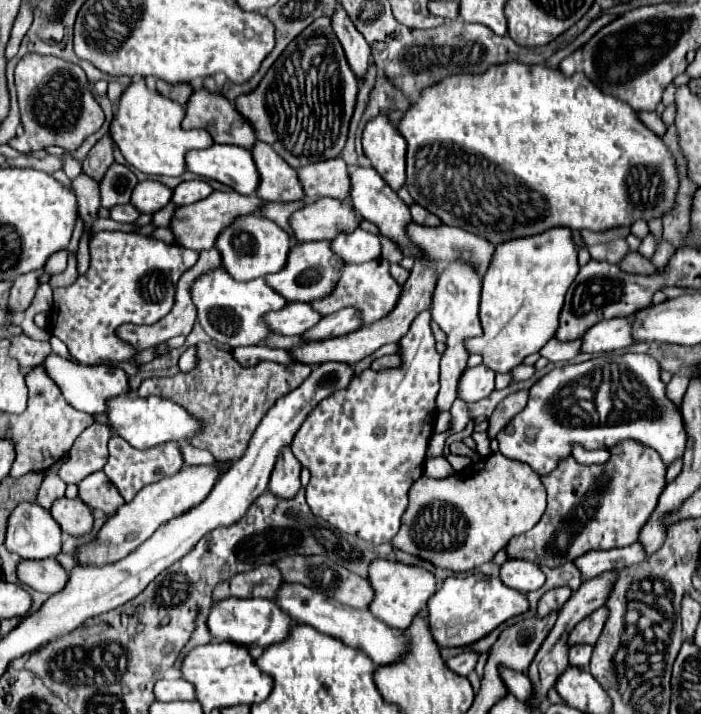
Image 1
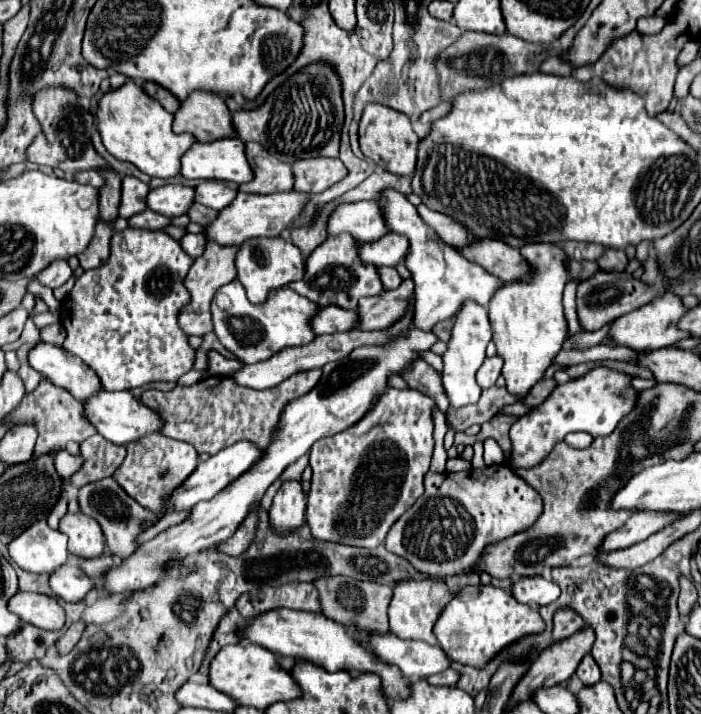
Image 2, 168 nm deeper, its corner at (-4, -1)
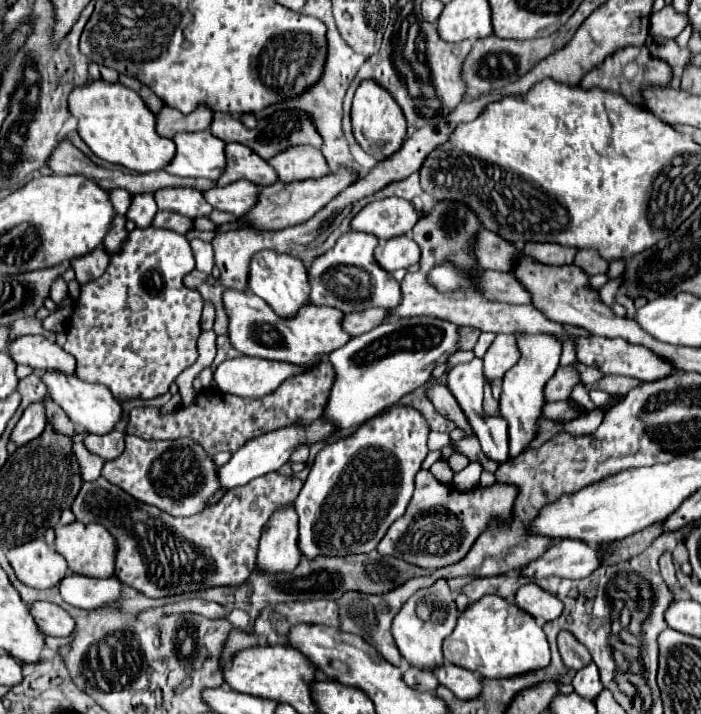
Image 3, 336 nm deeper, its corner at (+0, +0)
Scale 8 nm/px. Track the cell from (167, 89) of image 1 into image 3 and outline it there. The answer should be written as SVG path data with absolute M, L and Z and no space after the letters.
M139 86L137 94L143 98L143 102L149 106L149 110L151 110L153 114L157 114L157 112L163 108L163 100L161 100L159 96L155 96L155 94L153 94L149 88L145 88L145 86Z

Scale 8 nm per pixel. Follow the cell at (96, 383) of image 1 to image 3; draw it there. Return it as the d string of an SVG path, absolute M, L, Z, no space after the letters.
M23 336L13 340L9 342L9 354L17 364L25 364L35 370L57 370L75 374L73 356L45 336Z

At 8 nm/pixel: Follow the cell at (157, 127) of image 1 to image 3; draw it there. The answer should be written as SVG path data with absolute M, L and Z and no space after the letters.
M97 80L97 82L89 82L83 88L75 88L69 96L69 110L71 114L79 120L79 134L85 140L85 144L103 160L113 162L113 164L121 164L129 170L135 172L157 172L163 170L175 156L175 142L169 138L161 138L157 134L157 116L145 106L145 102L141 100L141 96L129 88L125 88L123 84L115 82L109 84L105 80Z

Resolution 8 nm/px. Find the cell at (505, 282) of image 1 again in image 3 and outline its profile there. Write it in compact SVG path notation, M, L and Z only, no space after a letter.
M515 334L519 360L517 364L503 376L503 392L501 392L501 416L509 424L509 459L519 456L519 452L531 442L535 436L535 424L541 414L541 406L545 404L543 386L555 374L561 356L561 340L549 334Z

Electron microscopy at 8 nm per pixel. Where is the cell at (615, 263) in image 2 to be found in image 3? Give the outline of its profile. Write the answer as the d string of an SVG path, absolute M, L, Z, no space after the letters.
M579 250L575 256L575 264L585 268L585 272L591 276L593 274L605 274L609 270L609 262L601 260L601 254L593 252L593 250Z

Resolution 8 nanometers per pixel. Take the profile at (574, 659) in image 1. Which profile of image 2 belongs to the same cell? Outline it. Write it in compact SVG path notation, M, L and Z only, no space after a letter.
M585 655L585 657L583 657L581 665L577 667L577 677L581 679L581 683L583 683L585 687L591 687L591 685L595 685L595 683L601 681L599 667L597 667L597 663L595 663L595 659L593 659L591 655Z

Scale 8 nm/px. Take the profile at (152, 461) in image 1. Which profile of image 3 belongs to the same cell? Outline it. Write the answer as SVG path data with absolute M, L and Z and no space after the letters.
M127 434L125 452L107 462L101 474L133 498L149 502L171 516L193 516L205 508L205 500L213 496L219 486L215 476L217 466L213 464L211 456L207 456L197 442L193 442L193 448L189 442L193 440L141 440L133 434Z

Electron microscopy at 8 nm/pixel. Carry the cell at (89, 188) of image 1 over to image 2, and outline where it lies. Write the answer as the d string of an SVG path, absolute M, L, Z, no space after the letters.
M99 221L97 229L95 229L95 237L89 243L89 249L85 249L85 253L77 255L79 263L81 263L81 267L85 271L87 269L95 269L95 267L103 265L109 259L109 253L111 253L111 249L109 249L111 235L113 235L113 229L107 223Z

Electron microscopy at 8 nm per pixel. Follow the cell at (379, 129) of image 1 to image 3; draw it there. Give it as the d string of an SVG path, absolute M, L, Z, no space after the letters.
M371 80L361 82L361 86L355 92L353 106L351 106L351 122L353 122L353 136L357 144L367 154L371 154L377 162L383 162L385 158L393 156L407 138L407 124L401 108L397 106L397 102L391 98L387 90L383 90L381 86L377 88L377 84Z

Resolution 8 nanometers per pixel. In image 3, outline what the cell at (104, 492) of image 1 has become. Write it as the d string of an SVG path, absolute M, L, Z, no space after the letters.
M271 472L269 476L251 480L245 486L227 490L215 506L205 508L203 512L199 512L195 516L173 518L151 504L135 500L127 492L123 492L119 486L113 486L109 480L99 476L95 482L83 482L81 492L73 500L71 510L79 522L101 524L117 540L115 574L121 578L123 584L143 592L149 598L163 598L163 596L195 592L195 590L211 588L211 586L243 584L255 566L257 544L259 544L263 524L269 520L269 516L277 508L293 502L297 498L301 486L303 486L303 482L293 476L283 476L279 472Z

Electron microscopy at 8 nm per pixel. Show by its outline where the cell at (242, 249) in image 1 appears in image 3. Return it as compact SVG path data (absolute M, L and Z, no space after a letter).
M261 250L253 254L251 260L251 270L249 270L249 280L247 280L247 290L265 300L273 312L281 318L291 318L297 314L297 310L307 304L309 296L309 282L307 282L307 270L303 262L291 254L279 254L279 252L269 252Z

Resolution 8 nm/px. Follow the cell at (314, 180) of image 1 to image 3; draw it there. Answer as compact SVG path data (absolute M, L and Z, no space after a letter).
M293 146L269 160L269 164L277 170L281 182L297 182L329 174L325 156L313 146Z

